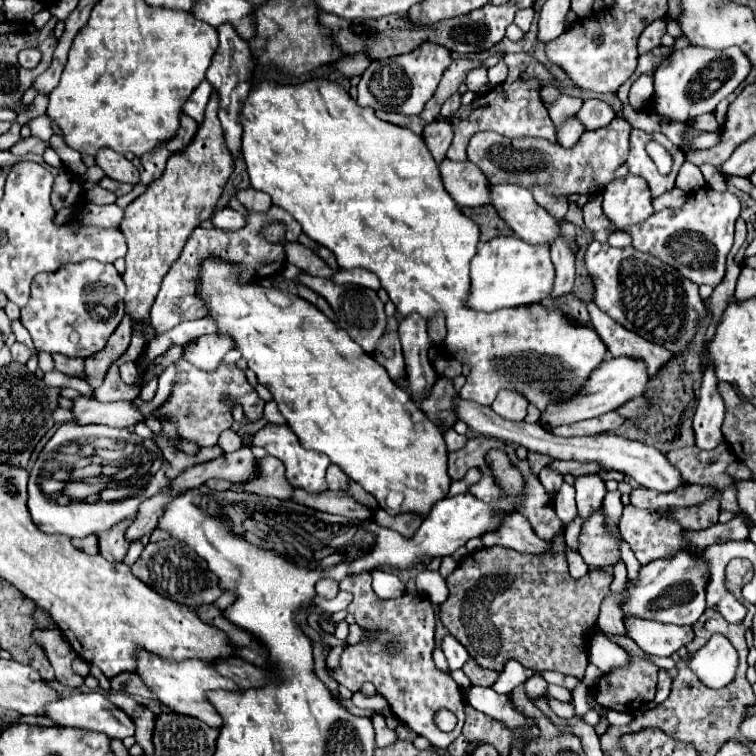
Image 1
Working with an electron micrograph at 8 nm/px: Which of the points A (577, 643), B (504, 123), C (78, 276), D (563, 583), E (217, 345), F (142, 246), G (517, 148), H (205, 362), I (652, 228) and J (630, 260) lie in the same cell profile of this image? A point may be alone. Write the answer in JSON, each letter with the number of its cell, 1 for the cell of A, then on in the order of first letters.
{"A":1,"B":2,"C":3,"D":1,"E":4,"F":5,"G":6,"H":4,"I":7,"J":8}

